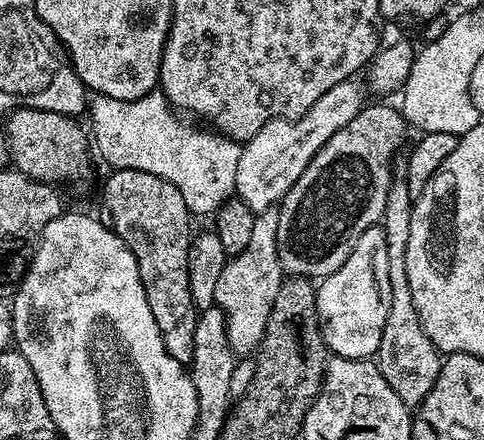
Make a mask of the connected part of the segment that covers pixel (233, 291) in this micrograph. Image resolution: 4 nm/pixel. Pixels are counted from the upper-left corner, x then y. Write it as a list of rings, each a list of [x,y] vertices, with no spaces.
[[[278,209],[258,211],[249,244],[241,253],[228,257],[217,280],[215,305],[224,312],[228,346],[236,356],[254,355],[263,343],[265,324],[269,324],[269,312],[273,312],[273,300],[277,300],[277,292],[285,277],[277,256],[278,219]]]

